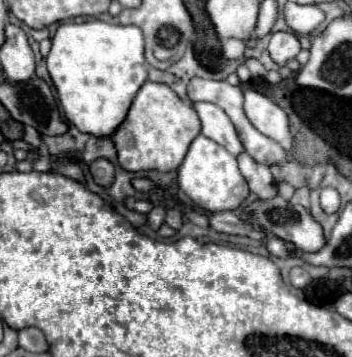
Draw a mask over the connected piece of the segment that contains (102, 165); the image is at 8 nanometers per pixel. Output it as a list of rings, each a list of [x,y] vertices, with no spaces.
[[[98,159],[89,166],[94,181],[102,187],[108,187],[113,181],[114,169],[110,165],[113,165],[110,160]]]

